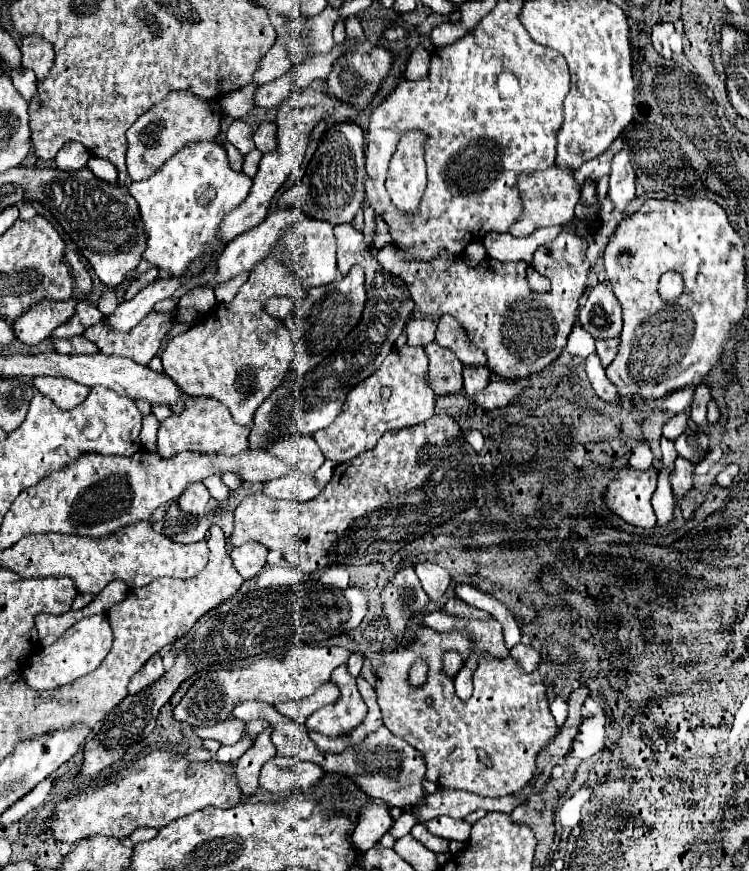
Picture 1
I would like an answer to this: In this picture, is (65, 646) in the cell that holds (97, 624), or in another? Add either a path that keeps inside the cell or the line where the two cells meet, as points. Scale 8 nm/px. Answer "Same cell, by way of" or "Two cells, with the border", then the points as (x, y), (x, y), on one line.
Same cell, by way of (82, 636)

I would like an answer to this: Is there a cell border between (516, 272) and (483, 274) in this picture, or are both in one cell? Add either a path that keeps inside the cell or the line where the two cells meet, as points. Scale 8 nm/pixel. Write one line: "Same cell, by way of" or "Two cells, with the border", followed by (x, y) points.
Same cell, by way of (509, 288), (496, 287)

